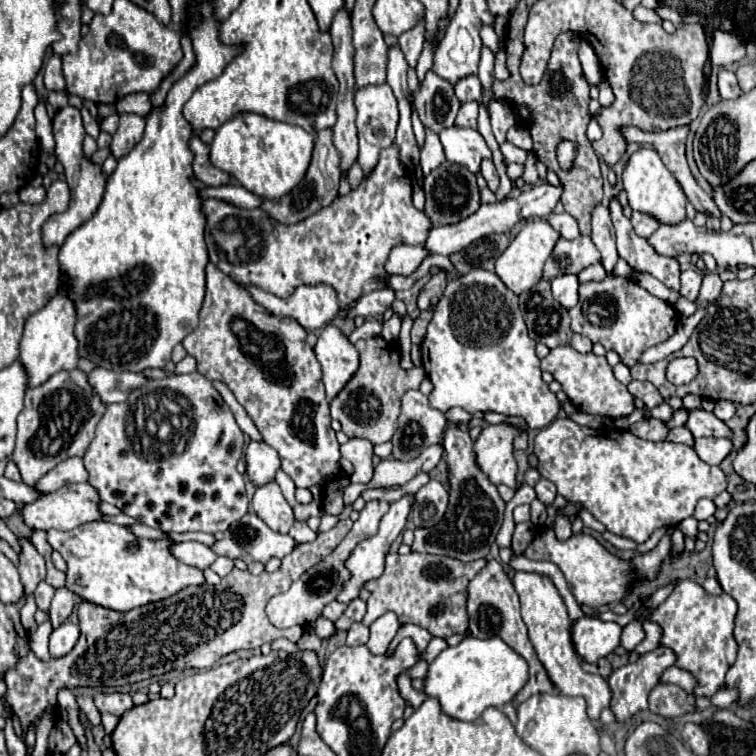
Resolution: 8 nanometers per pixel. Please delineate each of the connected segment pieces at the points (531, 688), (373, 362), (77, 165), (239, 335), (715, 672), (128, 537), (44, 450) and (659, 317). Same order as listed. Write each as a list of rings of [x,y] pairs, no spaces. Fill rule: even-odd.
[[[487,560],[485,568],[469,582],[467,588],[467,612],[469,612],[469,634],[475,638],[491,638],[491,636],[501,636],[517,654],[521,654],[527,662],[529,662],[529,682],[525,684],[525,688],[517,694],[517,702],[527,700],[533,694],[541,694],[541,692],[555,692],[555,686],[551,682],[551,678],[547,676],[543,664],[539,662],[539,658],[535,656],[535,650],[525,634],[525,624],[521,620],[519,614],[519,596],[507,576],[507,572],[503,570],[503,566],[497,560]]]
[[[381,336],[359,340],[357,350],[361,356],[359,370],[343,386],[343,392],[339,392],[339,396],[331,400],[331,416],[341,422],[341,430],[349,438],[367,438],[373,444],[383,444],[395,434],[401,396],[411,388],[419,388],[421,380],[425,378],[425,372],[423,368],[403,370],[399,364],[399,346],[387,342]]]
[[[65,106],[61,108],[55,118],[53,118],[53,134],[55,134],[55,158],[63,164],[65,170],[65,178],[67,184],[71,188],[71,200],[69,200],[69,208],[61,214],[53,214],[45,224],[43,224],[43,246],[61,246],[63,240],[75,230],[79,228],[83,222],[87,222],[99,208],[103,194],[105,194],[105,184],[107,184],[107,176],[103,174],[101,166],[91,162],[89,158],[85,158],[83,154],[83,138],[85,138],[85,130],[81,124],[81,114],[77,108],[73,106]]]
[[[211,262],[207,264],[207,294],[199,312],[199,326],[183,338],[183,346],[189,356],[197,360],[197,370],[211,378],[225,382],[235,394],[237,402],[245,408],[249,418],[269,446],[273,446],[281,458],[281,470],[291,477],[297,488],[311,488],[331,478],[339,464],[339,442],[331,428],[329,402],[323,392],[319,360],[313,348],[305,344],[307,332],[297,320],[277,318],[263,306],[255,304],[247,290],[241,290],[227,274],[219,272]]]
[[[681,580],[667,600],[651,614],[663,628],[661,644],[669,646],[677,654],[677,664],[683,670],[689,670],[697,678],[695,696],[711,698],[725,682],[727,670],[735,662],[737,642],[733,638],[733,618],[737,612],[737,604],[731,596],[709,596],[699,584],[691,580]]]
[[[87,522],[67,532],[47,530],[47,540],[67,562],[67,588],[83,600],[119,612],[169,598],[187,586],[205,582],[203,570],[183,564],[171,554],[173,540],[139,538],[127,526],[113,522]]]
[[[79,368],[57,372],[47,384],[29,388],[25,394],[25,408],[17,418],[17,444],[11,456],[21,470],[23,482],[35,484],[59,462],[71,456],[83,458],[95,438],[95,428],[103,418],[103,412],[105,404],[95,396],[95,390],[87,384],[87,374]]]
[[[607,276],[603,282],[587,282],[579,286],[579,304],[569,310],[571,330],[587,336],[591,342],[601,342],[605,350],[619,354],[621,362],[633,368],[641,354],[675,334],[677,312],[671,304],[651,296],[645,288],[631,280]]]

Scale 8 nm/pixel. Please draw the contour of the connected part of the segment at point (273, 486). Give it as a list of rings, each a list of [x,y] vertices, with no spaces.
[[[271,480],[255,490],[253,500],[251,500],[251,508],[275,532],[285,534],[285,532],[289,532],[289,528],[295,522],[293,510],[287,504],[287,500],[283,498],[281,488],[275,480]]]

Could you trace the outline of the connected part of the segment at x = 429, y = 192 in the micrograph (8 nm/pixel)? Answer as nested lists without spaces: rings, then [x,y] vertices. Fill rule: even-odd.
[[[443,162],[437,170],[425,176],[423,190],[425,190],[425,214],[429,216],[433,226],[461,222],[479,208],[479,188],[475,182],[475,174],[465,170],[461,164]]]

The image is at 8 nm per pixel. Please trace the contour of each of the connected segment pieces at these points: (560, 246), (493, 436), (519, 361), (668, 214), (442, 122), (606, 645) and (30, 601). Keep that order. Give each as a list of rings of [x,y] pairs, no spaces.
[[[579,236],[575,240],[559,240],[553,248],[553,256],[545,264],[545,278],[561,274],[579,274],[591,264],[599,264],[601,254],[595,248],[591,236]]]
[[[509,422],[487,424],[479,438],[475,440],[475,454],[479,468],[489,476],[489,480],[499,486],[505,484],[515,488],[517,462],[513,456],[513,440],[521,434],[521,430]]]
[[[477,268],[477,274],[465,274],[451,282],[437,302],[435,314],[427,326],[427,336],[421,344],[427,364],[427,376],[433,382],[429,404],[439,408],[443,414],[449,408],[463,408],[469,414],[475,412],[499,412],[505,416],[521,416],[529,428],[545,428],[555,420],[561,410],[557,396],[549,390],[541,378],[539,358],[535,354],[535,340],[529,338],[525,320],[519,310],[519,298],[499,280],[495,272]]]
[[[639,148],[629,156],[623,168],[623,188],[627,190],[631,210],[651,214],[661,224],[677,224],[685,220],[687,198],[683,196],[683,190],[679,188],[679,182],[675,180],[675,176],[671,176],[667,166],[661,162],[655,148]]]
[[[433,70],[427,72],[423,86],[415,94],[415,104],[421,122],[433,132],[453,126],[461,106],[459,98],[455,96],[455,86],[447,84],[447,80],[441,76],[435,76]]]
[[[583,616],[571,624],[571,640],[583,662],[597,662],[619,646],[619,624]]]
[[[31,594],[28,596],[27,602],[20,612],[21,623],[28,634],[32,634],[38,627],[38,624],[35,622],[34,618],[36,610],[37,605],[35,602],[35,597]]]

